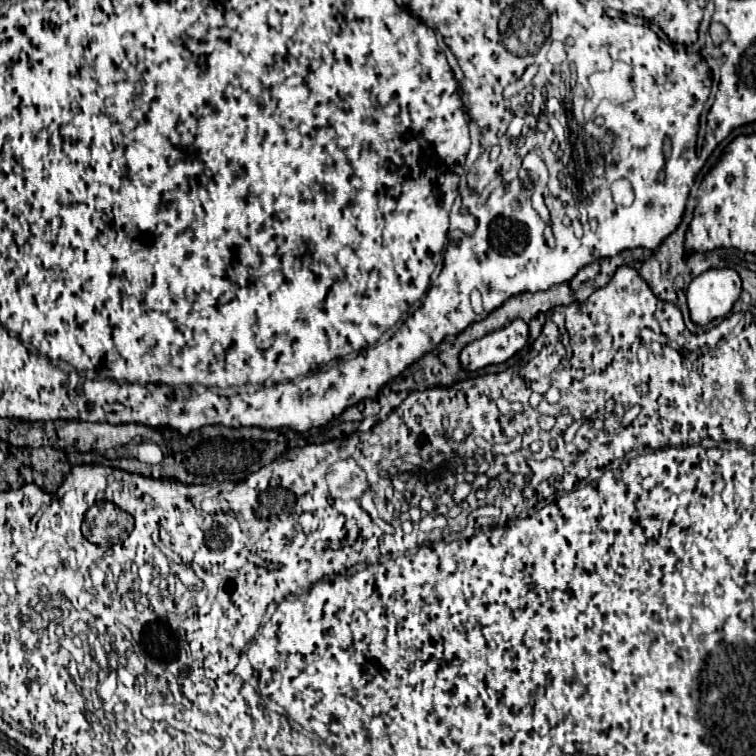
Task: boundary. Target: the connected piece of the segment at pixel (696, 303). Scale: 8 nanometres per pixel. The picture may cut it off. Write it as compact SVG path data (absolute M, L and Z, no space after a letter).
M709 269L705 273L701 273L699 277L695 277L689 285L687 291L687 303L689 303L689 313L691 313L691 321L697 325L707 325L709 321L717 319L717 317L725 317L733 303L739 299L741 295L741 279L737 275L737 271L733 269Z

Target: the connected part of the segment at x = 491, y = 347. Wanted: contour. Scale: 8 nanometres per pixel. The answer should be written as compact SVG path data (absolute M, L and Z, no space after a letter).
M515 319L511 325L485 335L483 339L469 343L459 357L465 371L477 371L487 365L503 363L513 357L529 339L529 327L523 319Z

